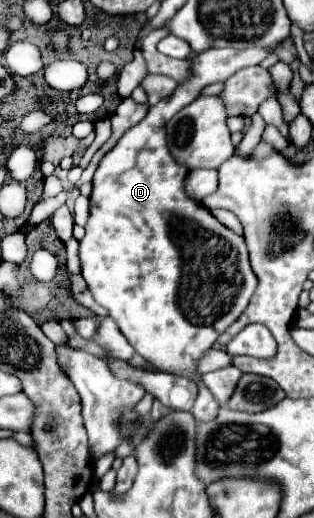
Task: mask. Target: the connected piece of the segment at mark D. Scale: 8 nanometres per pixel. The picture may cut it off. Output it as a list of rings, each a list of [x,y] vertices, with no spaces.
[[[210,48],[198,54],[192,60],[192,70],[186,82],[178,84],[172,96],[150,106],[146,118],[124,132],[120,142],[102,158],[92,180],[90,218],[86,224],[86,234],[80,240],[82,278],[86,280],[94,300],[108,310],[108,316],[116,320],[122,334],[146,362],[162,372],[184,376],[198,386],[198,396],[192,406],[196,422],[210,422],[220,410],[220,404],[212,398],[212,392],[202,382],[198,360],[246,310],[258,280],[250,268],[244,238],[220,224],[206,206],[186,194],[184,178],[188,168],[180,166],[176,158],[172,158],[164,126],[176,112],[194,102],[204,86],[224,82],[238,70],[260,64],[270,52],[272,50],[262,48]]]

